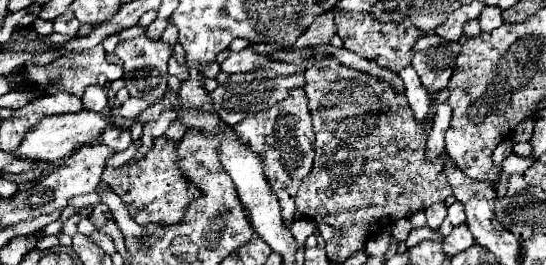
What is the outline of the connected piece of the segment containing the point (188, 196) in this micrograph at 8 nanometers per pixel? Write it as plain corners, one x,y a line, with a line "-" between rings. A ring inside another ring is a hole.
162,138
154,140
152,150
136,164
122,168
106,168
102,172
102,182
108,184
128,206
128,212
138,224
174,224
182,220
186,206
198,198
198,190
190,188
186,178
176,168
176,146

